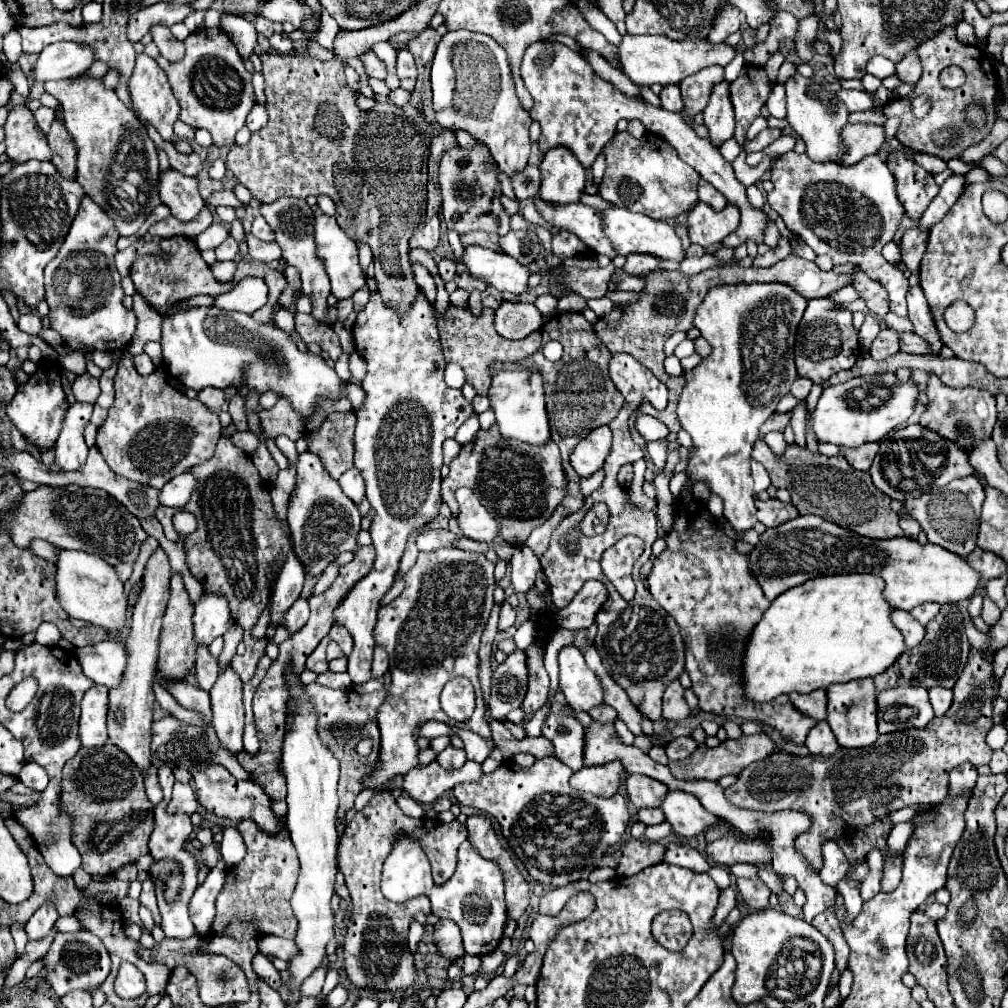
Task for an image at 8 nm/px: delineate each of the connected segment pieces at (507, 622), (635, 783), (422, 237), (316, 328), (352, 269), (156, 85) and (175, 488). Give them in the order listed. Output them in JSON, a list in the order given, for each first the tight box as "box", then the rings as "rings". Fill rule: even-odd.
[{"box":[500,602,516,630],"rings":[[[508,602],[502,604],[502,612],[500,612],[500,630],[506,630],[514,624],[514,618],[516,618],[516,608],[510,606]]]},{"box":[626,774,668,808],"rings":[[[628,774],[626,790],[636,808],[654,808],[664,798],[664,792],[668,792],[664,784],[642,774]]]},{"box":[410,214,440,250],"rings":[[[434,214],[428,220],[428,224],[422,228],[422,232],[418,232],[410,238],[410,248],[434,250],[438,240],[440,240],[440,214]]]},{"box":[296,314,342,360],"rings":[[[296,314],[296,332],[302,336],[306,344],[318,344],[322,352],[326,352],[332,360],[338,360],[342,354],[340,340],[336,332],[328,324],[316,322],[310,314]]]},{"box":[314,214,366,300],"rings":[[[326,214],[316,216],[314,236],[316,236],[316,244],[318,244],[318,256],[324,260],[326,274],[330,276],[330,282],[332,282],[332,294],[338,300],[344,300],[344,298],[350,298],[356,290],[364,288],[366,274],[358,262],[358,246],[356,246],[356,242],[352,242],[352,238],[346,236],[346,232],[338,226],[338,222]]]},{"box":[130,52,180,140],"rings":[[[144,52],[136,56],[136,68],[134,68],[134,74],[130,80],[130,96],[132,96],[132,102],[134,102],[138,116],[142,116],[146,122],[150,122],[160,132],[160,136],[164,136],[164,140],[172,140],[172,136],[174,136],[172,126],[180,116],[180,106],[178,106],[176,96],[172,94],[168,76],[156,64],[156,60]]]},{"box":[160,470,198,508],"rings":[[[188,470],[180,476],[174,476],[162,490],[160,490],[160,504],[162,506],[174,506],[184,508],[190,500],[194,488],[198,484],[198,478]]]}]

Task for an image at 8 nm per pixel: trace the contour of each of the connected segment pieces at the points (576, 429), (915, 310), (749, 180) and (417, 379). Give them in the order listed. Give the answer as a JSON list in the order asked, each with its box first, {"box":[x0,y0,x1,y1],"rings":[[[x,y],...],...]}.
[{"box":[516,312,624,556],"rings":[[[560,312],[556,316],[552,316],[550,320],[546,320],[546,324],[542,326],[542,344],[550,342],[550,340],[558,340],[564,346],[564,354],[558,362],[548,362],[544,360],[542,348],[524,358],[516,368],[520,366],[530,366],[530,368],[540,368],[540,372],[544,372],[544,388],[546,388],[546,410],[548,410],[548,420],[550,420],[550,434],[552,440],[558,444],[560,454],[562,454],[562,468],[568,480],[566,486],[566,496],[564,500],[556,506],[556,510],[552,512],[552,516],[540,524],[538,528],[532,530],[532,534],[526,540],[526,546],[530,546],[538,556],[544,554],[544,550],[550,544],[550,536],[556,530],[556,526],[572,512],[576,512],[582,504],[584,504],[584,496],[580,494],[578,488],[578,480],[580,476],[576,476],[574,468],[570,466],[570,452],[574,450],[574,446],[586,438],[586,434],[598,426],[608,424],[610,420],[614,420],[616,412],[622,408],[624,398],[620,396],[618,388],[612,384],[610,376],[608,376],[608,348],[604,346],[604,342],[596,336],[594,328],[586,322],[586,318],[580,312]]]},{"box":[906,286,942,352],"rings":[[[920,286],[910,288],[906,294],[906,300],[908,300],[908,318],[914,326],[914,334],[920,334],[920,338],[924,338],[930,344],[932,352],[938,352],[942,348],[942,340],[934,326],[934,320],[928,310],[928,302],[922,294],[922,288]]]},{"box":[731,153,771,187],"rings":[[[740,153],[731,164],[738,180],[748,187],[762,178],[770,165],[771,158],[766,156],[760,165],[754,168],[747,165],[745,158],[746,153]]]},{"box":[334,292,472,684],"rings":[[[378,292],[370,294],[370,302],[362,312],[358,312],[356,324],[352,326],[352,336],[358,354],[368,362],[368,372],[366,378],[362,380],[366,402],[364,408],[356,412],[358,424],[354,438],[356,440],[354,464],[366,480],[366,498],[376,512],[370,526],[370,534],[376,548],[376,560],[372,570],[362,580],[358,580],[334,608],[334,624],[346,628],[352,634],[354,650],[348,656],[348,674],[354,684],[364,684],[370,680],[372,652],[376,646],[372,640],[372,628],[376,624],[378,602],[392,588],[394,574],[398,570],[408,538],[438,516],[438,508],[442,504],[440,498],[442,442],[446,438],[454,438],[458,426],[472,414],[472,404],[466,402],[460,390],[454,390],[444,382],[446,364],[440,348],[436,316],[424,296],[420,296],[404,316],[398,316],[396,312],[392,312],[392,308],[384,306]]]}]

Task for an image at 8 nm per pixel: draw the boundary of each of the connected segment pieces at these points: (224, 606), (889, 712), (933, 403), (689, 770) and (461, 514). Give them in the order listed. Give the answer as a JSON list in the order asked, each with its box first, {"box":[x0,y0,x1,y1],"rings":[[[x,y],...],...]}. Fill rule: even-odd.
[{"box":[194,590,232,644],"rings":[[[204,590],[194,604],[194,638],[198,644],[210,644],[232,626],[228,600],[222,592]]]},{"box":[878,686,934,734],"rings":[[[920,686],[892,688],[878,694],[878,732],[888,734],[924,728],[934,718],[928,690]]]},{"box":[920,374,996,450],"rings":[[[928,374],[926,398],[928,398],[926,412],[920,418],[920,424],[924,428],[936,430],[942,436],[956,440],[966,450],[970,450],[978,440],[992,436],[992,430],[996,424],[996,398],[990,392],[976,390],[976,388],[950,388],[942,380],[938,380],[936,374]],[[960,424],[968,428],[956,428]]]},{"box":[668,734,776,780],"rings":[[[766,734],[742,736],[738,740],[724,740],[716,748],[700,746],[689,758],[680,760],[680,762],[670,762],[668,768],[670,768],[672,776],[678,780],[720,780],[726,774],[740,774],[748,764],[772,754],[774,748],[776,748],[776,744]]]},{"box":[456,488,496,542],"rings":[[[470,488],[456,490],[458,500],[458,526],[462,536],[476,542],[492,542],[496,538],[496,518],[480,504],[478,496]]]}]

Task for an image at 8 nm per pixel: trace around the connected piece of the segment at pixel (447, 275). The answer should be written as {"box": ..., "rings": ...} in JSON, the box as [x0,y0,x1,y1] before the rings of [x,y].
{"box":[438,258,456,282],"rings":[[[442,258],[442,260],[438,262],[438,270],[440,270],[440,276],[442,276],[444,282],[452,280],[452,276],[454,276],[454,272],[456,272],[456,260]]]}

